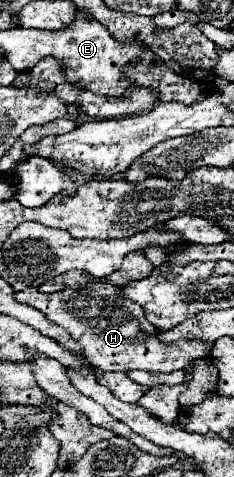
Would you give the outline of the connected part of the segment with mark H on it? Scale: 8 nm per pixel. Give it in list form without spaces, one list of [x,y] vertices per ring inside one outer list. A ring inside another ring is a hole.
[[[96,281],[82,287],[66,287],[56,293],[40,293],[30,287],[20,291],[20,303],[36,307],[50,321],[58,323],[62,329],[70,333],[70,337],[82,345],[82,357],[90,361],[98,371],[160,371],[170,373],[176,369],[184,369],[190,359],[210,357],[212,343],[202,341],[174,341],[162,343],[158,339],[158,329],[146,319],[142,307],[126,295],[122,295],[122,287],[112,287],[106,281]]]

